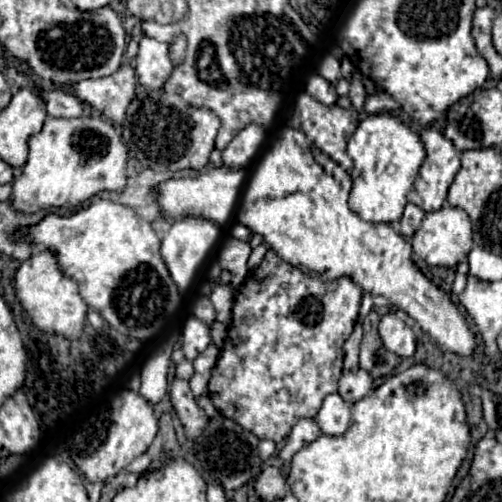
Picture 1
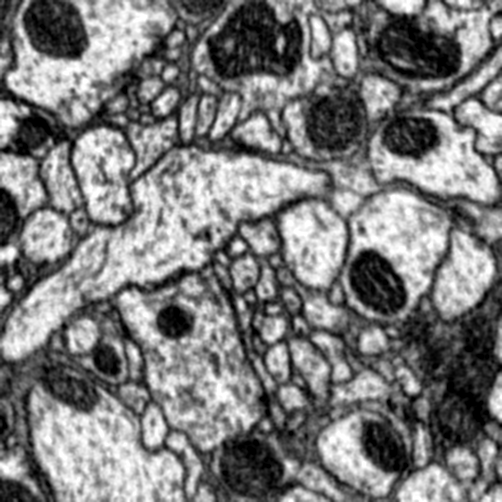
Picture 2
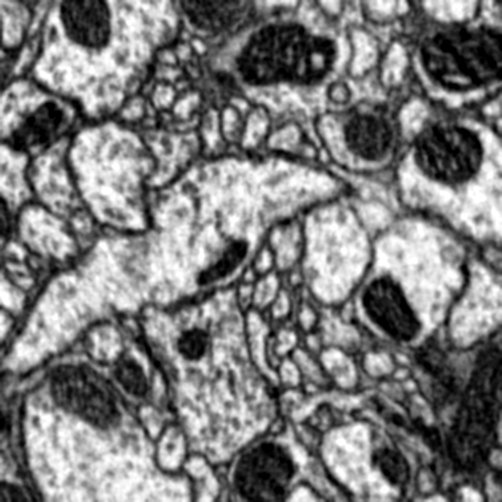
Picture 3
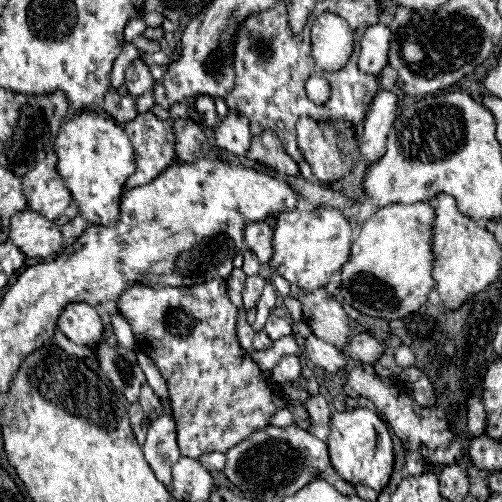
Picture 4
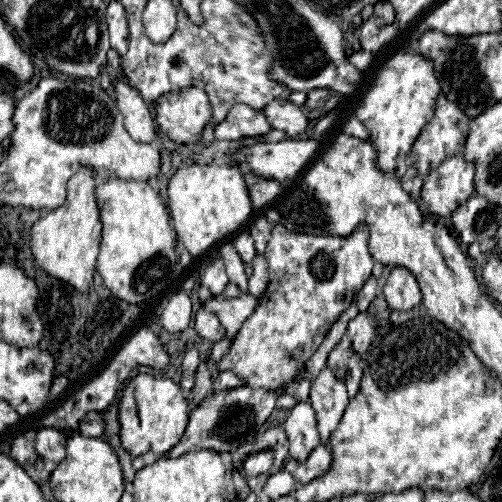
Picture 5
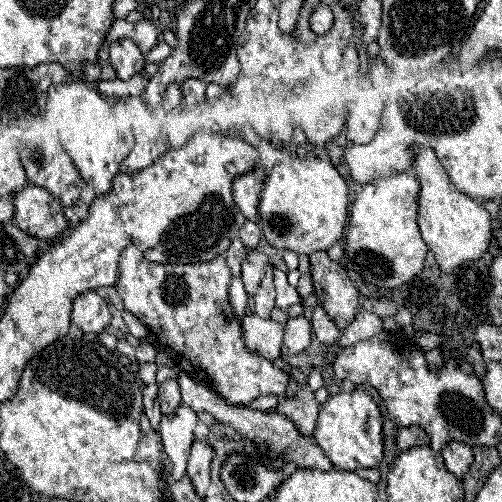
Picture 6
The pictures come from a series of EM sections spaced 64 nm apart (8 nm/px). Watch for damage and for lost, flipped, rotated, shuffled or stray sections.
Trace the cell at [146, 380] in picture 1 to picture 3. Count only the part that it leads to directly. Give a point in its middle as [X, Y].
[310, 369]

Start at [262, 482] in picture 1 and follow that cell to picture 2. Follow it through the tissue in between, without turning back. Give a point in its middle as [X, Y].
[205, 499]

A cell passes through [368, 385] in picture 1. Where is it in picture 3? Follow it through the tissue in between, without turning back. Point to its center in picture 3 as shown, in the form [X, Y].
[154, 420]

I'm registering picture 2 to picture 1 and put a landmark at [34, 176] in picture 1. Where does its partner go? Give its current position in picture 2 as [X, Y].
[468, 164]

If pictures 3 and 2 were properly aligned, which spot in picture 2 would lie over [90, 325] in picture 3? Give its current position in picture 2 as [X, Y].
[64, 319]

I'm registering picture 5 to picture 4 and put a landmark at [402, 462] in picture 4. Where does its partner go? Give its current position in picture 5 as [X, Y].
[102, 425]

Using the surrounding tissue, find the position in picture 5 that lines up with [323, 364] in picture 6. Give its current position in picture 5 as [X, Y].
[182, 351]

